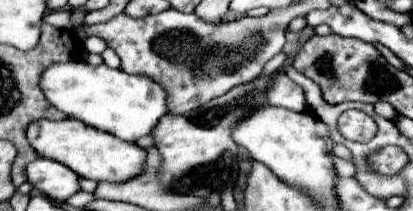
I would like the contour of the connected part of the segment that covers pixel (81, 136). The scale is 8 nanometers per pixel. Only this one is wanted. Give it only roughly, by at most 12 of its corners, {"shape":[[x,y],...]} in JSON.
{"shape":[[74,118],[38,120],[44,158],[96,182],[144,172],[144,148]]}

